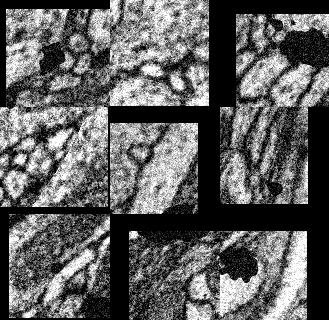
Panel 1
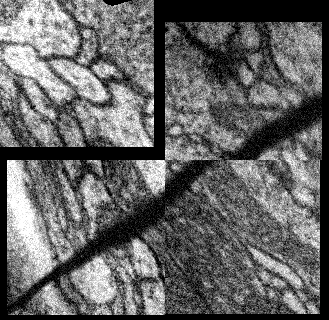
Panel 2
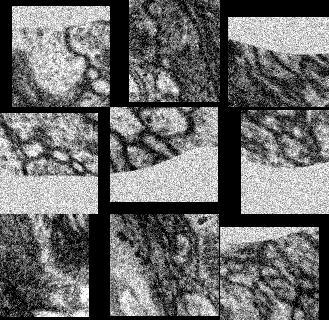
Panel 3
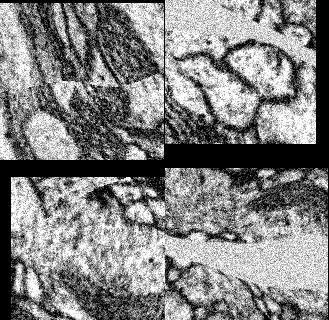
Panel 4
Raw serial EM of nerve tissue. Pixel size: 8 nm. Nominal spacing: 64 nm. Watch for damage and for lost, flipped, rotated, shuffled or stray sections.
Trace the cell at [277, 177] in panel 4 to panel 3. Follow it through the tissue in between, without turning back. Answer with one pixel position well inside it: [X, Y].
[292, 149]

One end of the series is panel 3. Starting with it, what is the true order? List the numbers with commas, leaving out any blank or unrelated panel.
3, 2, 1, 4

